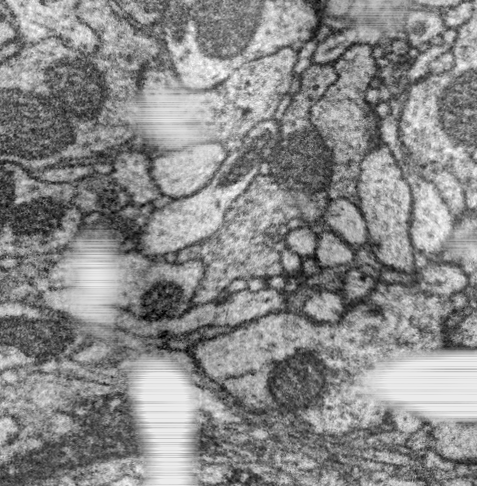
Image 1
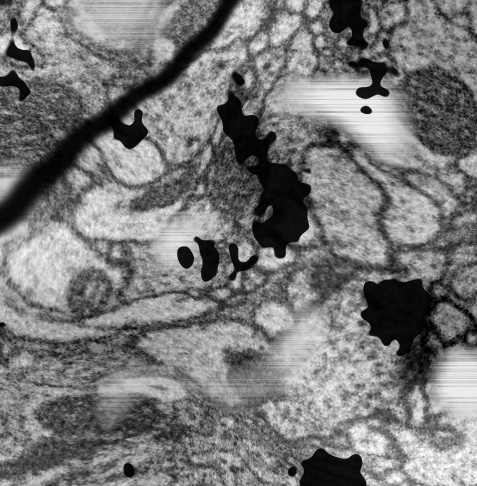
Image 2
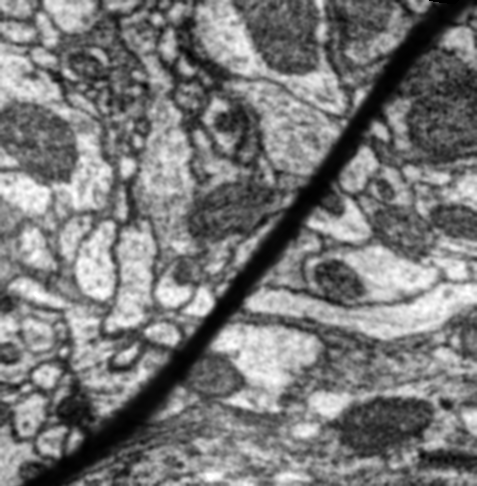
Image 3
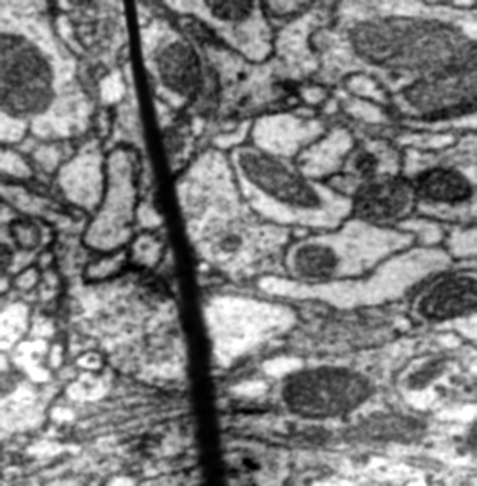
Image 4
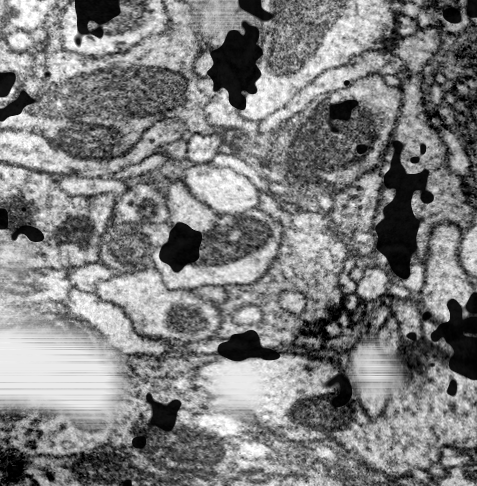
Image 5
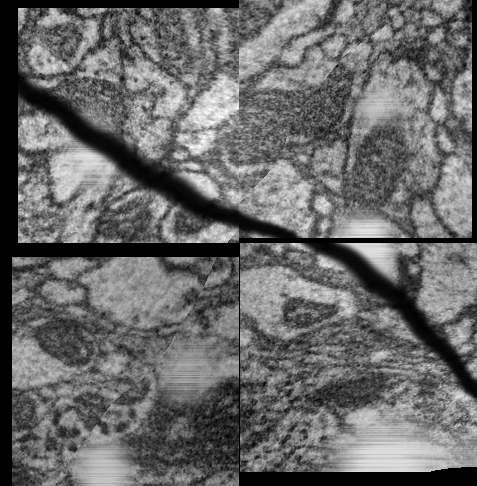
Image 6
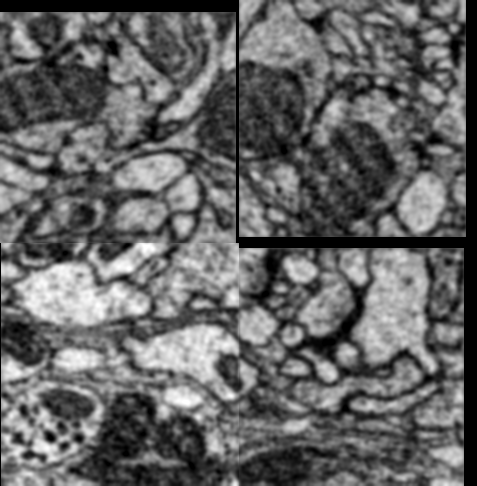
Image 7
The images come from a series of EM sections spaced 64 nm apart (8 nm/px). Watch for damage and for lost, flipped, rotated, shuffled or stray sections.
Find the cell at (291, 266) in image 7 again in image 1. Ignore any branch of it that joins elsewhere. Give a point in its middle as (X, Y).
(330, 250)

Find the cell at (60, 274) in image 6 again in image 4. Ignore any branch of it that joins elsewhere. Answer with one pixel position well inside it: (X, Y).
(428, 232)

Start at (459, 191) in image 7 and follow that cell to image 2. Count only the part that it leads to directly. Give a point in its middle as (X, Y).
(448, 201)

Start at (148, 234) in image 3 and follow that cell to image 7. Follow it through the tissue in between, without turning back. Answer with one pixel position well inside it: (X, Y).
(393, 319)

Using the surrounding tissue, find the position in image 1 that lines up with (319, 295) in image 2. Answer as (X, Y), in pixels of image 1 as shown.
(364, 299)

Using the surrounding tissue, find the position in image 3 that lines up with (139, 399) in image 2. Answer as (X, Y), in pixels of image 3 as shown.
(353, 411)

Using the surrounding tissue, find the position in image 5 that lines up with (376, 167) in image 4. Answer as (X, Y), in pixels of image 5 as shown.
(139, 213)

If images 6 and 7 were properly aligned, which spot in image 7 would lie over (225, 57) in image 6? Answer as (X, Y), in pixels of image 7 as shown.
(202, 49)

